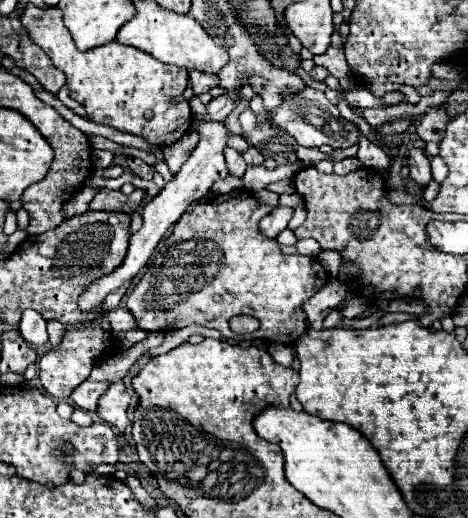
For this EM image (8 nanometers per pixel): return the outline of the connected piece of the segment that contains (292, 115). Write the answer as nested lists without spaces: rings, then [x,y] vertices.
[[[306,88],[300,94],[284,98],[282,106],[272,112],[272,120],[276,126],[284,128],[290,136],[294,136],[300,146],[316,146],[318,148],[322,144],[328,144],[332,148],[350,148],[360,142],[358,126],[344,120],[340,116],[338,108],[326,100],[324,92],[314,90],[314,88]]]

